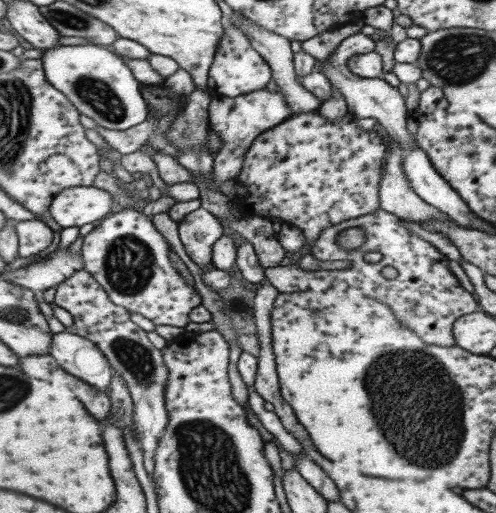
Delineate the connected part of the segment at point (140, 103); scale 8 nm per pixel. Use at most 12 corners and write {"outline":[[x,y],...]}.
{"outline":[[58,45],[46,81],[104,129],[146,118],[140,83],[116,53]]}

